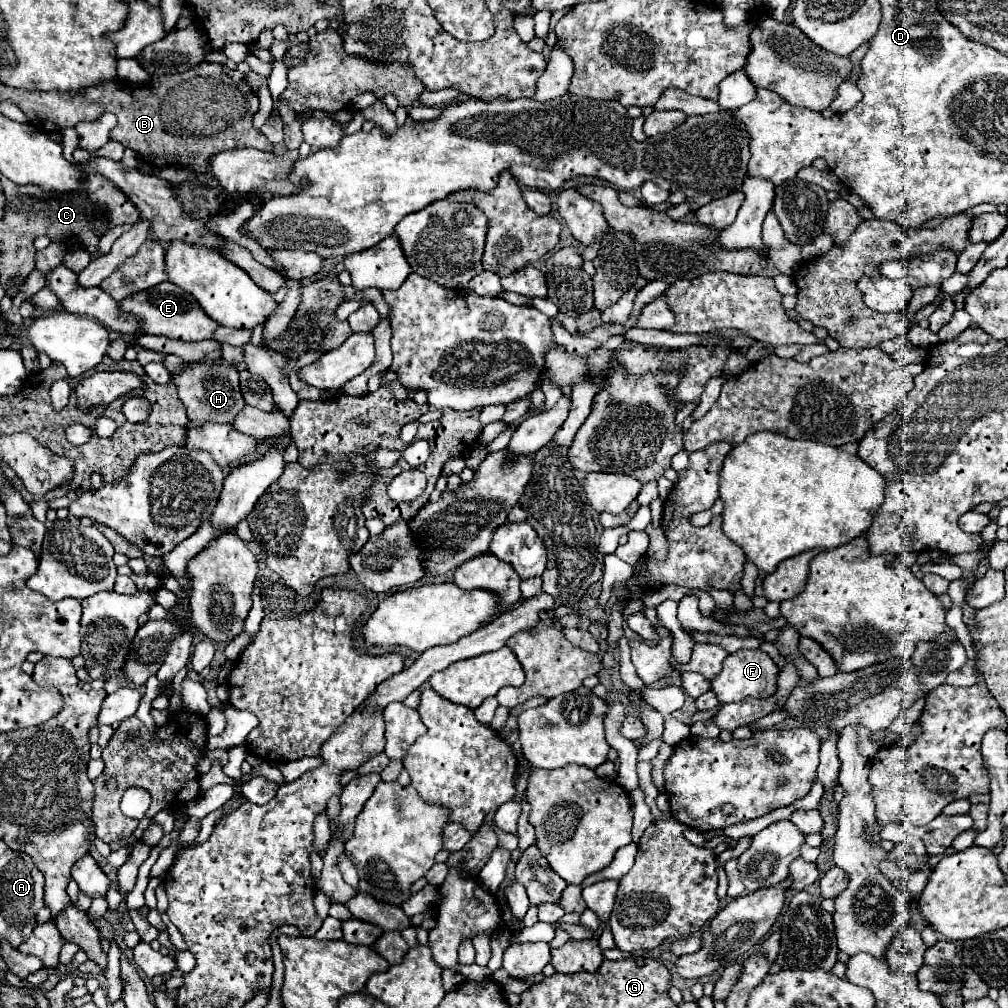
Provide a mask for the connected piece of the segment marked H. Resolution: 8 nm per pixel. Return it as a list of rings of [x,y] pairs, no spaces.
[[[203,358],[199,362],[187,364],[181,372],[173,374],[171,380],[177,386],[181,402],[187,408],[189,420],[193,420],[195,424],[203,424],[203,422],[229,424],[237,416],[237,412],[245,406],[245,400],[239,390],[239,372],[223,358],[219,360]]]

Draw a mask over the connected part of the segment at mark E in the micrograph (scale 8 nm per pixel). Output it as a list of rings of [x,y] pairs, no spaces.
[[[163,282],[149,290],[131,294],[129,298],[123,298],[119,306],[121,310],[125,310],[125,314],[133,314],[135,318],[141,318],[141,322],[145,322],[145,334],[163,334],[167,338],[183,342],[197,342],[211,338],[217,328],[217,324],[209,316],[205,316],[195,298],[171,282]]]

